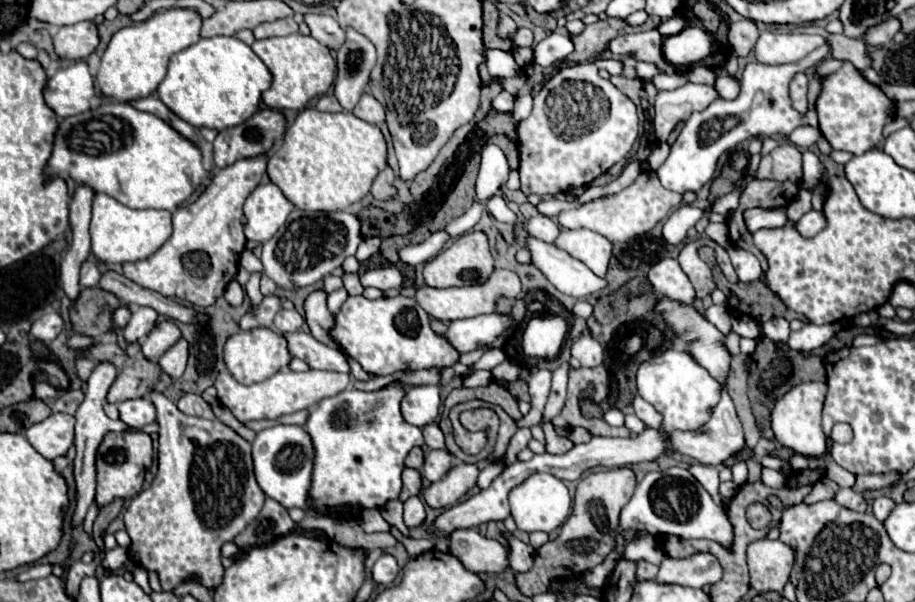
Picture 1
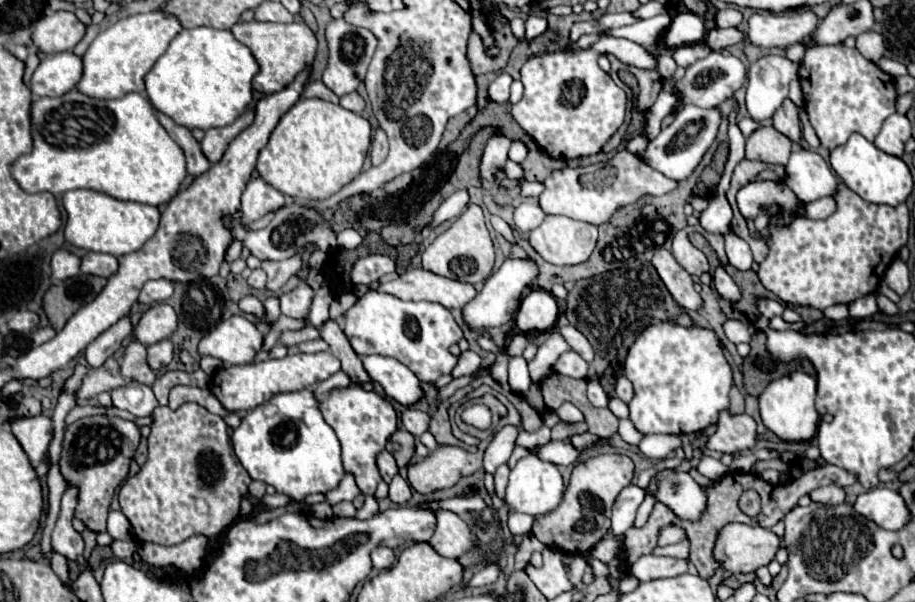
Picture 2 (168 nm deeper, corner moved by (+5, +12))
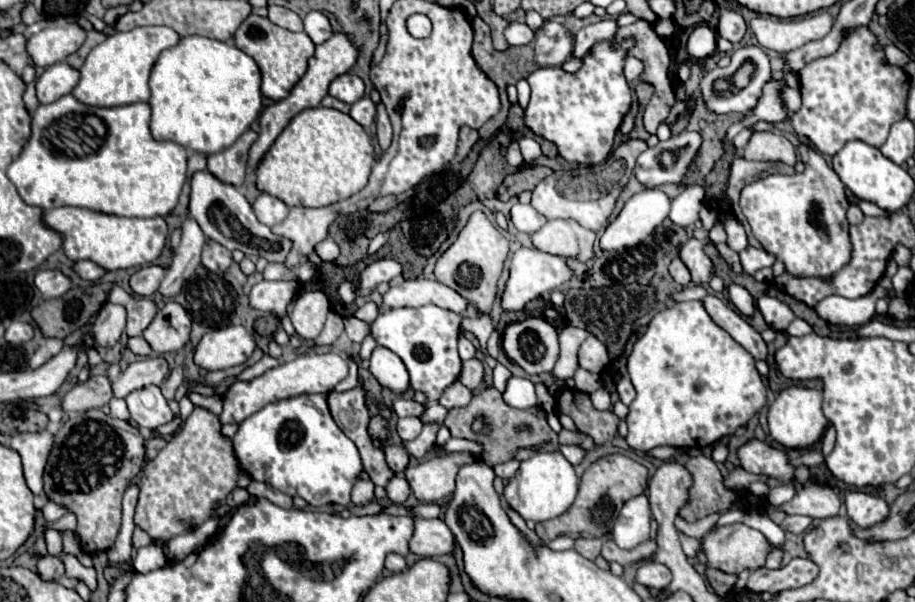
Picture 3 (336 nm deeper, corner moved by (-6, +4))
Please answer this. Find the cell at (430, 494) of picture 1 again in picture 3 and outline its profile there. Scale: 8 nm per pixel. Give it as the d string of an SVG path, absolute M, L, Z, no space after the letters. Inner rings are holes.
M470 452L438 454L428 462L406 468L406 480L420 502L438 502L454 494L458 470L472 462L476 462L476 456Z

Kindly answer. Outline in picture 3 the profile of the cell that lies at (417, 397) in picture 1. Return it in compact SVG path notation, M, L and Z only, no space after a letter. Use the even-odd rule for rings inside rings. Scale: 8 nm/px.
M382 346L374 348L372 358L370 358L370 372L384 388L392 390L394 394L404 394L412 388L406 366L388 348L382 348Z

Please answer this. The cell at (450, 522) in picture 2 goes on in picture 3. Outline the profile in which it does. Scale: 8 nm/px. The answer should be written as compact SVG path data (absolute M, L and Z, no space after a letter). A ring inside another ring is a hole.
M414 518L416 530L410 540L410 552L418 556L444 556L452 554L456 548L456 538L442 518Z

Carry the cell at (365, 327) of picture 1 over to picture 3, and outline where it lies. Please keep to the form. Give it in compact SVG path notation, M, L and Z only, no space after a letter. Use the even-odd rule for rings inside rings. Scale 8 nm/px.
M422 306L422 308L390 308L370 324L370 334L378 346L384 346L400 356L406 364L412 380L412 390L422 390L428 394L426 412L422 422L438 422L442 424L448 414L446 408L434 408L434 402L440 398L444 388L448 388L454 380L458 380L462 360L458 356L458 336L460 336L462 316L438 306ZM386 334L402 334L402 336L386 336Z

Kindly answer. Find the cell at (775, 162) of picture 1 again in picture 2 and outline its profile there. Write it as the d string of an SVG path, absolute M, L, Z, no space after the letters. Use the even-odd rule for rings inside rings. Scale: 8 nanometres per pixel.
M773 126L757 128L745 140L745 158L761 160L767 164L787 164L791 154L791 140L777 132Z

